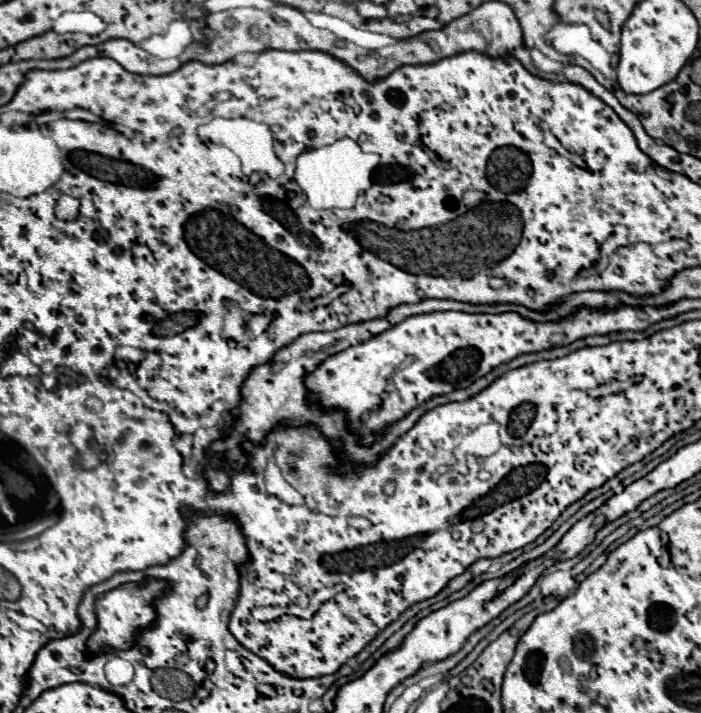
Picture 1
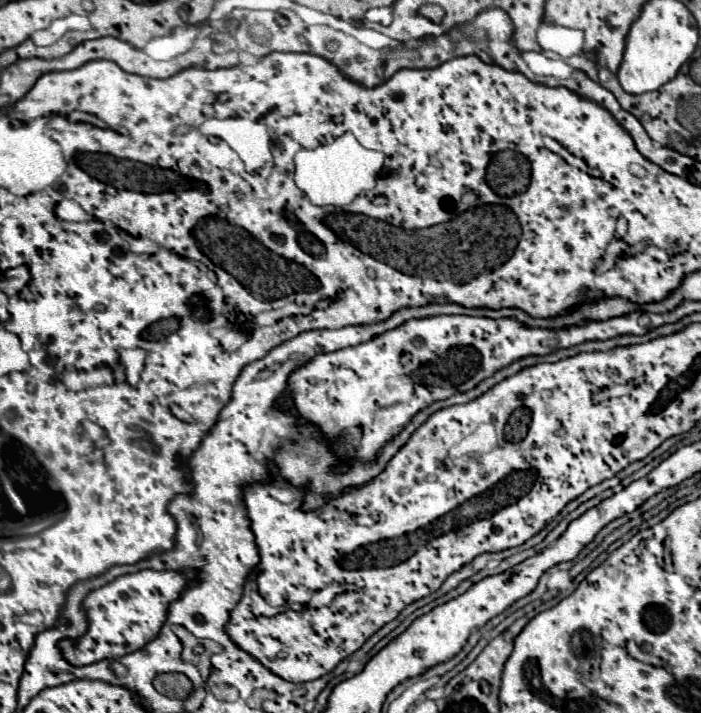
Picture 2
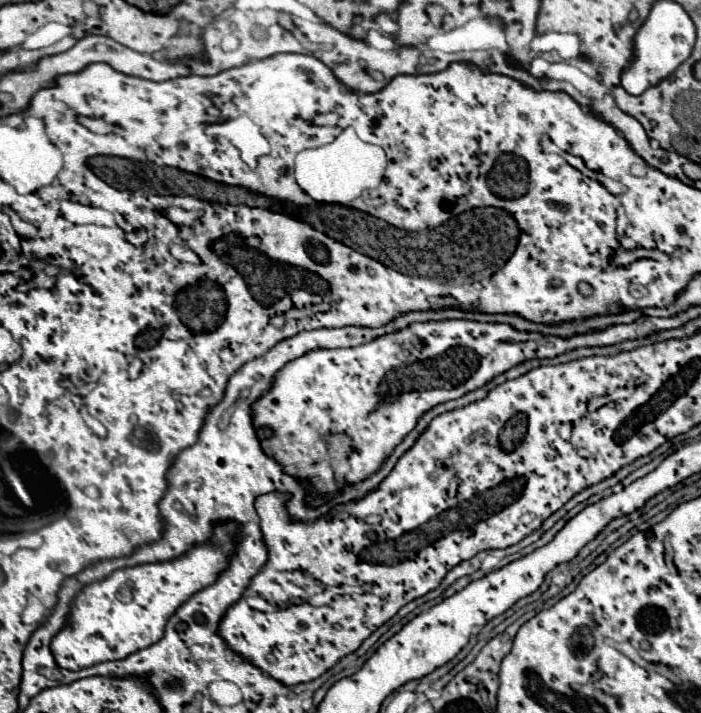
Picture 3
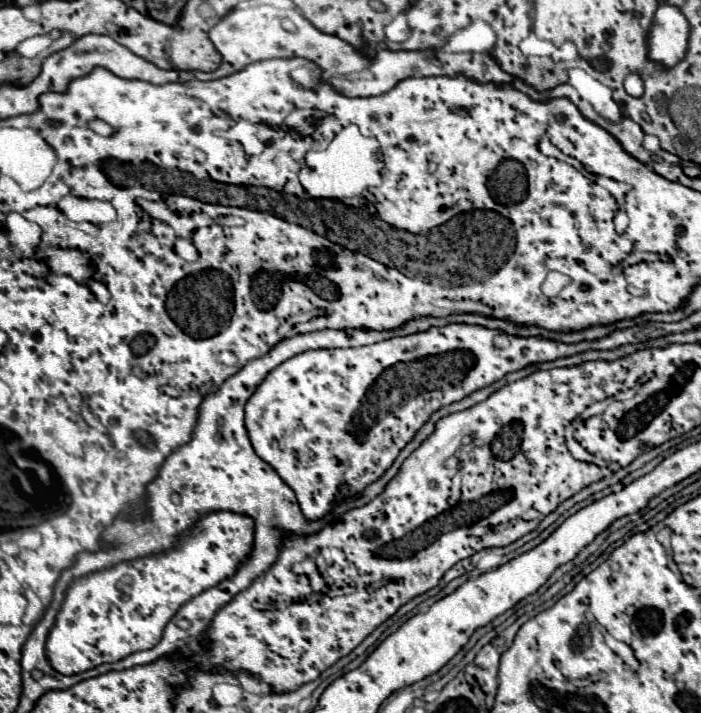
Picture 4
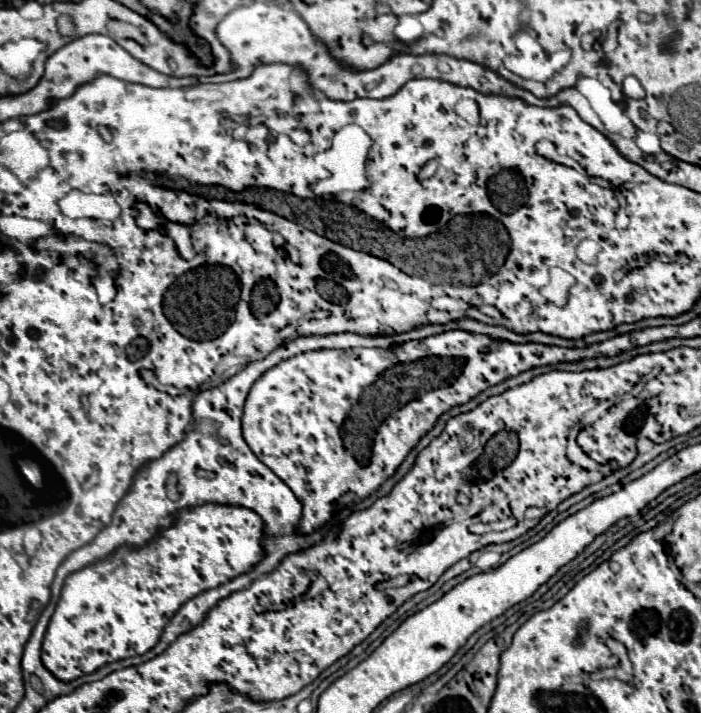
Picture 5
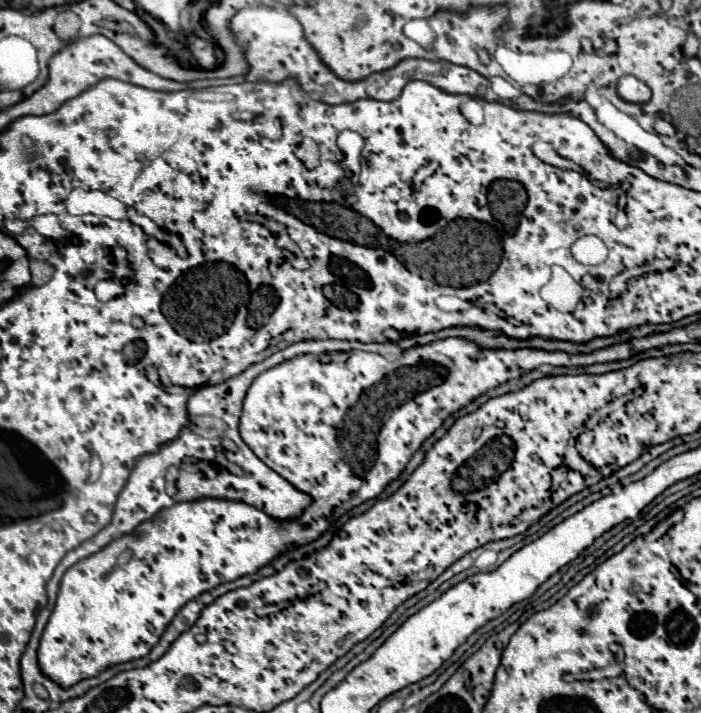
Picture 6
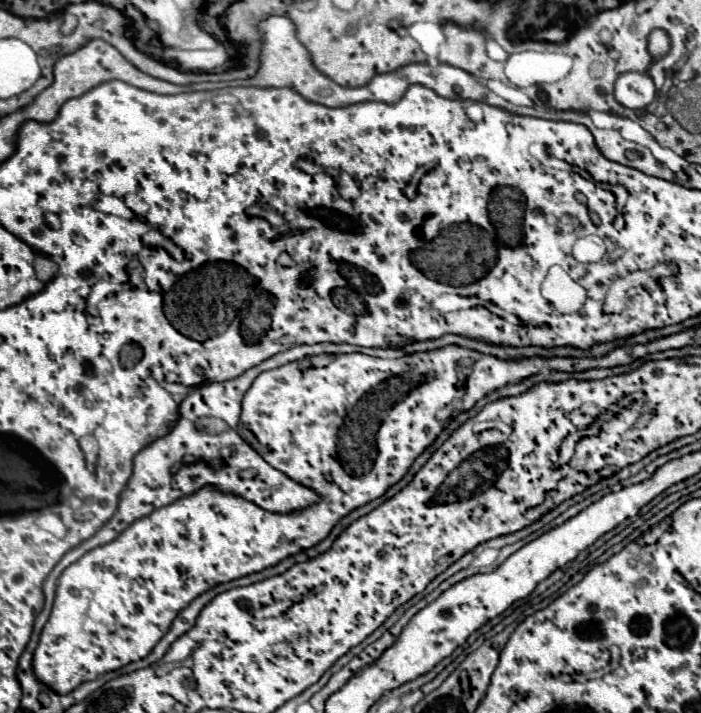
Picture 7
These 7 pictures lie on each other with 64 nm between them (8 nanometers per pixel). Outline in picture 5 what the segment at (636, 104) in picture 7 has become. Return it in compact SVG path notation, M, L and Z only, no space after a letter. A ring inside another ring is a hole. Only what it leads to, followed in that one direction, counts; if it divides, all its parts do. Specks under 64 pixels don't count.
M628 76L628 78L624 80L622 90L624 90L624 94L626 94L628 98L644 98L644 88L642 88L642 84L638 82L638 78L634 78L634 76Z

